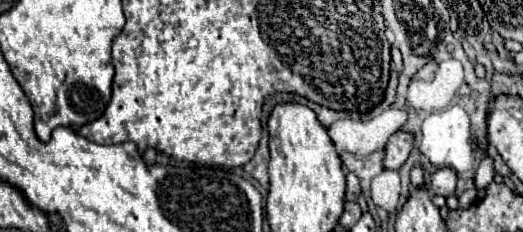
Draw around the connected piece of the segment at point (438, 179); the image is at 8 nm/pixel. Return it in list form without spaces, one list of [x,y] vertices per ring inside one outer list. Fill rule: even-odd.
[[[437,168],[431,174],[431,190],[435,194],[441,194],[447,198],[449,194],[455,192],[455,184],[457,184],[457,174],[451,168]]]

